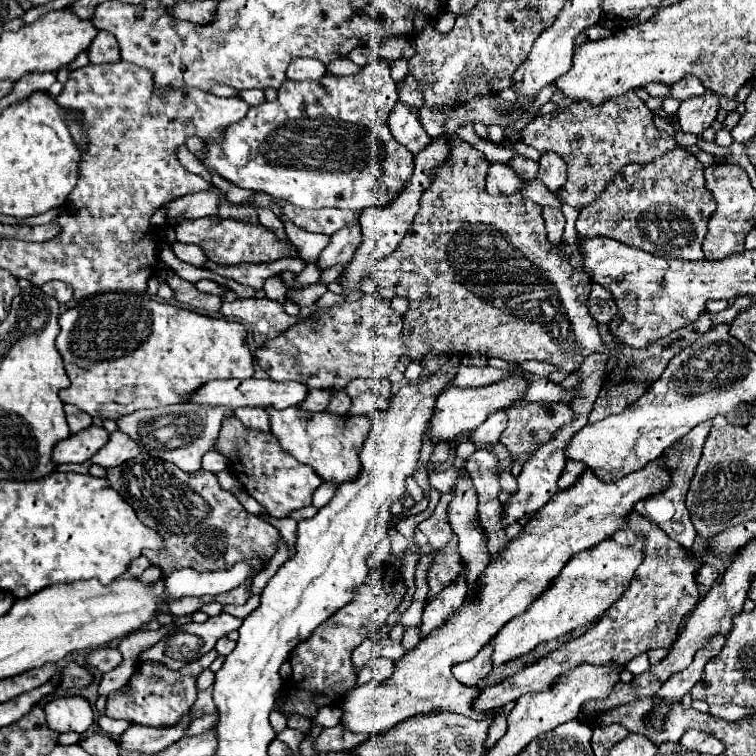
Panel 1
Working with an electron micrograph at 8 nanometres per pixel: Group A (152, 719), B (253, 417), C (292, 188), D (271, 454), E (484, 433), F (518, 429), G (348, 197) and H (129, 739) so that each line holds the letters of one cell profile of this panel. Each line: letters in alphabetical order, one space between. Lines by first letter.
A
B
C G
D
E
F
H

